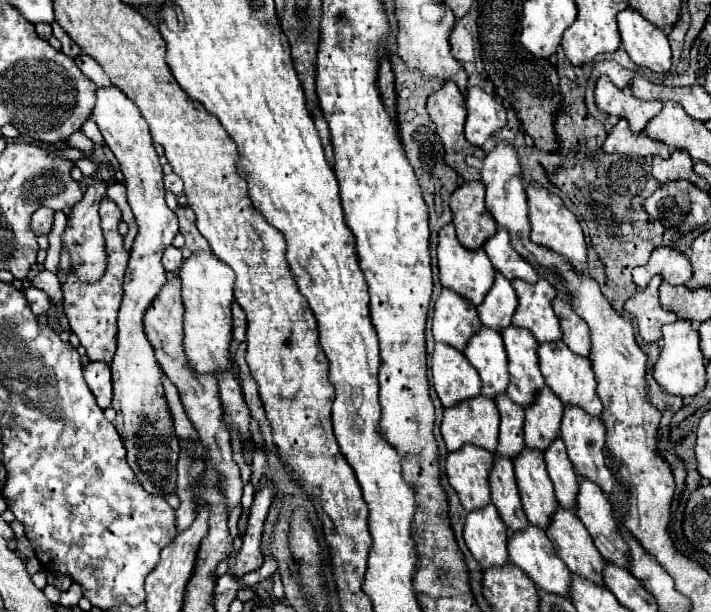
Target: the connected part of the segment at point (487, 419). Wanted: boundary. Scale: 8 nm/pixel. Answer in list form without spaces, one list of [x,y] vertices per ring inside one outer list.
[[[478,395],[444,409],[442,437],[448,451],[454,451],[464,443],[494,451],[498,445],[498,425],[500,413],[496,403],[484,395]]]

